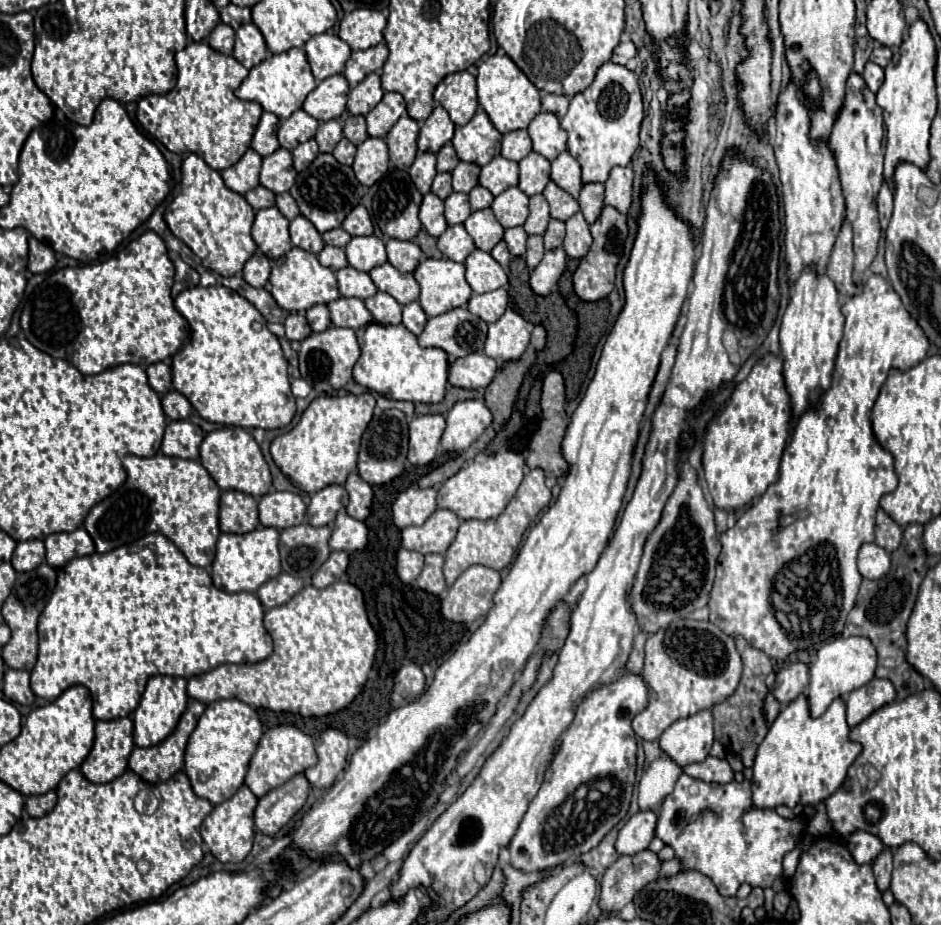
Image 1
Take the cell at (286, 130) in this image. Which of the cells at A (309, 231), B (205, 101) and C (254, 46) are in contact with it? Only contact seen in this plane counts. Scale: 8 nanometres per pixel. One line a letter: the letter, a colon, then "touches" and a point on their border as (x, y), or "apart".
A: apart
B: apart
C: apart

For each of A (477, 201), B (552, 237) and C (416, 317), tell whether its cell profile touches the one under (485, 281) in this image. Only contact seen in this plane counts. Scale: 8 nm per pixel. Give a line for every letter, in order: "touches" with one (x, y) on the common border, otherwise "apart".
A: apart
B: apart
C: apart

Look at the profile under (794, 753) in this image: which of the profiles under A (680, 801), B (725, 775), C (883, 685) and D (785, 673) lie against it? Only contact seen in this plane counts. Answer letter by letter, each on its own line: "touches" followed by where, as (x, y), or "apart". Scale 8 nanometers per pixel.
A: touches (753, 802)
B: apart
C: touches (846, 713)
D: touches (793, 699)

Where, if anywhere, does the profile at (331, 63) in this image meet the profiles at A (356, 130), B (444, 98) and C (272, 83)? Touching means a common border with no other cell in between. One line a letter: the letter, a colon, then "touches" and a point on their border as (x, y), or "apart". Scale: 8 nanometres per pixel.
A: apart
B: apart
C: touches (309, 65)

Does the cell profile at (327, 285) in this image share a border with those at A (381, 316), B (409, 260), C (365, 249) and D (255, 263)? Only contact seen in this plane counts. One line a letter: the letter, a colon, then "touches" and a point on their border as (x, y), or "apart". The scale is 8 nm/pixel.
A: apart
B: apart
C: apart
D: touches (269, 274)

